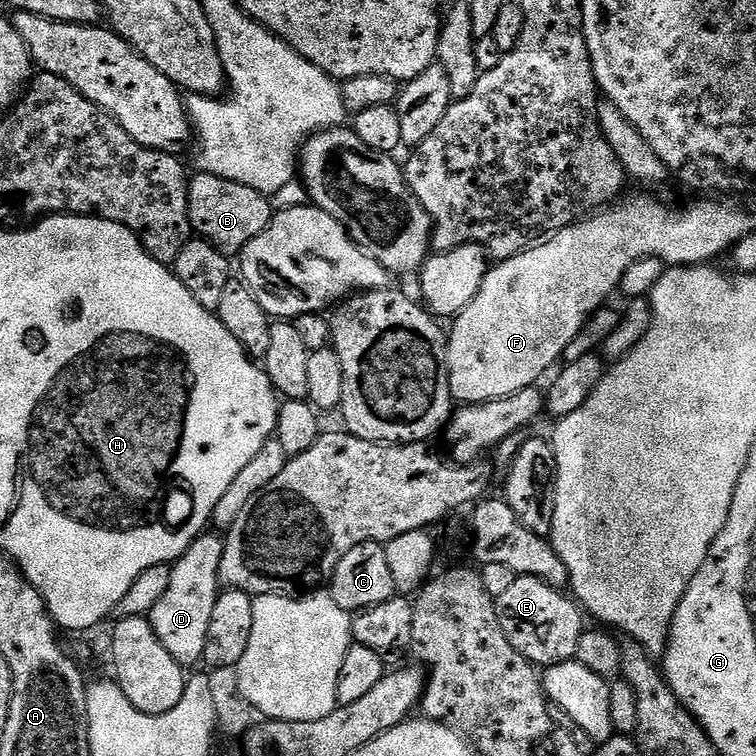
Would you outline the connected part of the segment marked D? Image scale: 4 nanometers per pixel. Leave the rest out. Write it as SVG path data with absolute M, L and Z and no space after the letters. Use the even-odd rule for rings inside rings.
M202 534L172 564L170 587L162 594L158 606L150 614L156 637L170 650L170 654L182 666L199 661L206 650L206 630L210 630L210 613L214 611L216 597L222 591L220 567L224 553L224 541L218 535Z

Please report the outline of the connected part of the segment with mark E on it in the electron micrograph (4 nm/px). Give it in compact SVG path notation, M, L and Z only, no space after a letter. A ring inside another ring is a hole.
M517 576L514 586L498 597L498 611L510 646L537 666L573 659L586 631L586 616L581 605L571 595L533 576Z

